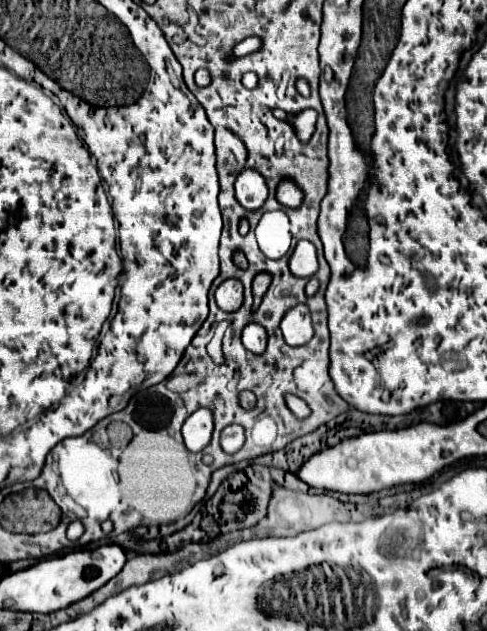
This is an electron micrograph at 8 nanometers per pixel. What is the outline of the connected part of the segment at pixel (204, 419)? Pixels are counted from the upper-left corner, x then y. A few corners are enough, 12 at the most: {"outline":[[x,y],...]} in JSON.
{"outline":[[198,409],[182,425],[186,449],[202,451],[212,437],[212,413]]}

